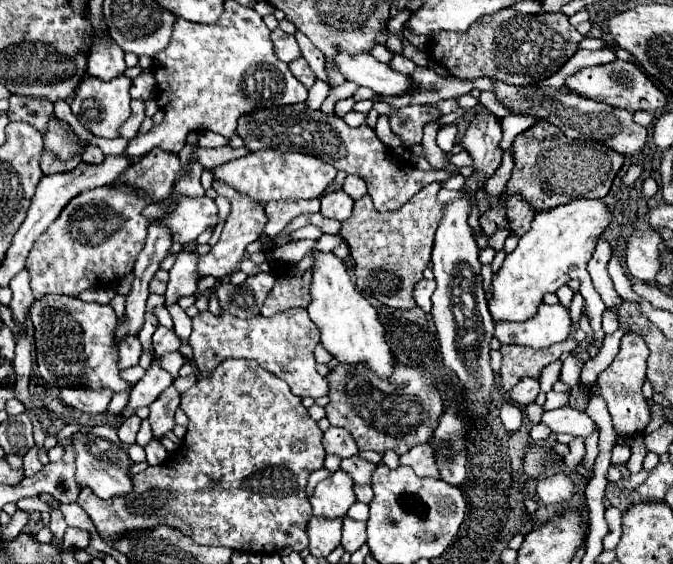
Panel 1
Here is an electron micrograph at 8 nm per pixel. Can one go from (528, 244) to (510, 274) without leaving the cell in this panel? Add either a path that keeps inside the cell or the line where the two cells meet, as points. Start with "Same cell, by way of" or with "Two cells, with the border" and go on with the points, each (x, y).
Same cell, by way of (517, 257)

